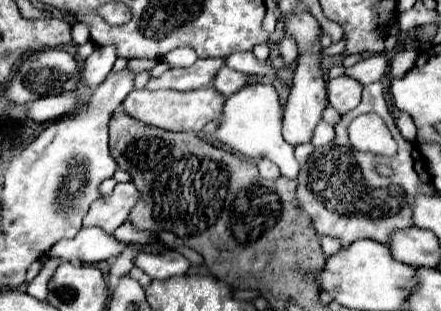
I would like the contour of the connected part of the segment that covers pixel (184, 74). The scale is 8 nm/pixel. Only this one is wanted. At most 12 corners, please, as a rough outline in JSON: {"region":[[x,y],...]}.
{"region":[[223,58],[197,60],[151,78],[147,90],[197,90],[211,84]]}

